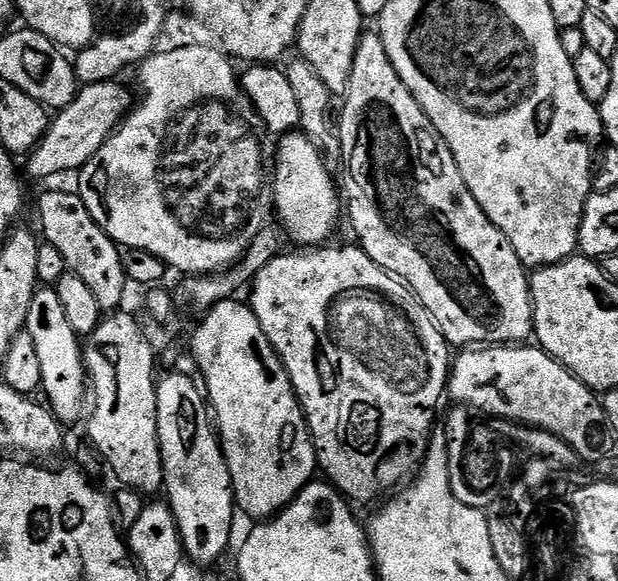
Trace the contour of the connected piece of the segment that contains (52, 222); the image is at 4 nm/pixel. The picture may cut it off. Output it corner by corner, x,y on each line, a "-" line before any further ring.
50,189
38,197
38,221
42,224
41,236
45,244
56,247
64,255
69,272
80,275
92,291
96,303
104,311
114,311
126,297
128,278
122,263
122,249
102,230
100,223
92,219
92,211
84,207
84,199
77,192
66,189

